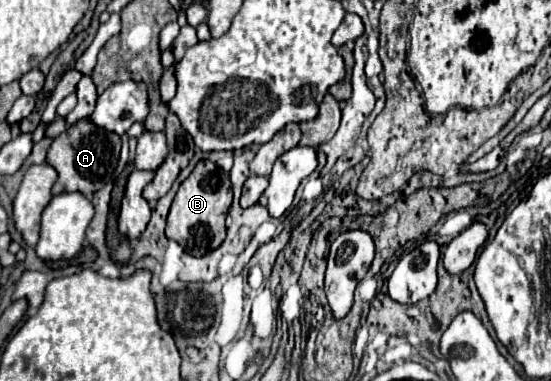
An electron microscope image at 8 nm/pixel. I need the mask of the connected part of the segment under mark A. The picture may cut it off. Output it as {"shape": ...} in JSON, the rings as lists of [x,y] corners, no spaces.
{"shape":[[[81,119],[69,125],[67,131],[63,131],[59,137],[53,139],[47,153],[47,163],[55,167],[59,173],[59,179],[53,185],[53,195],[79,191],[85,197],[91,197],[113,177],[113,171],[119,161],[119,151],[121,151],[121,137],[117,133],[99,129],[97,125],[91,125],[89,119]]]}

